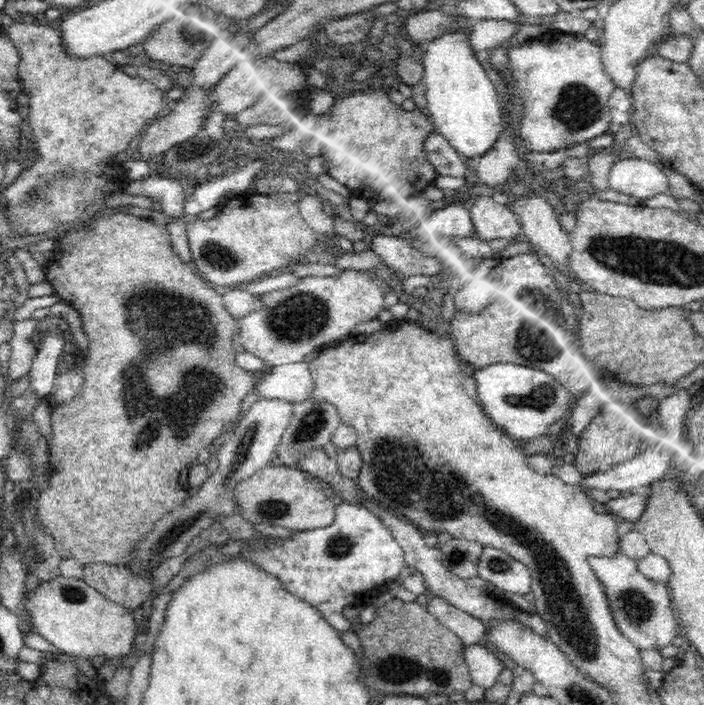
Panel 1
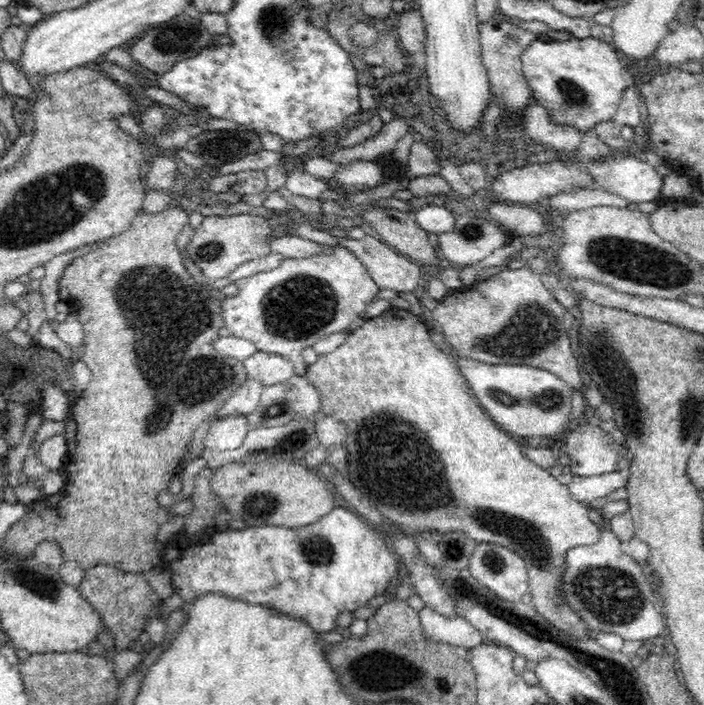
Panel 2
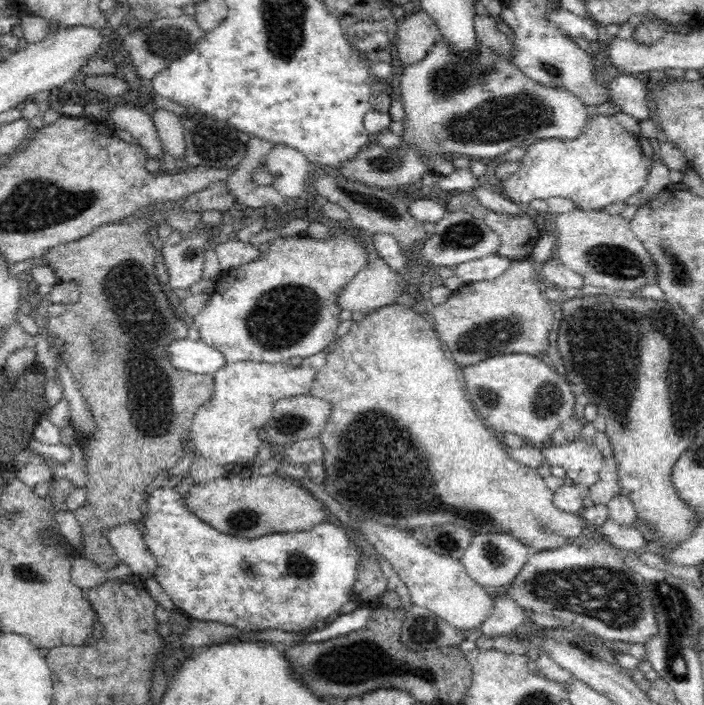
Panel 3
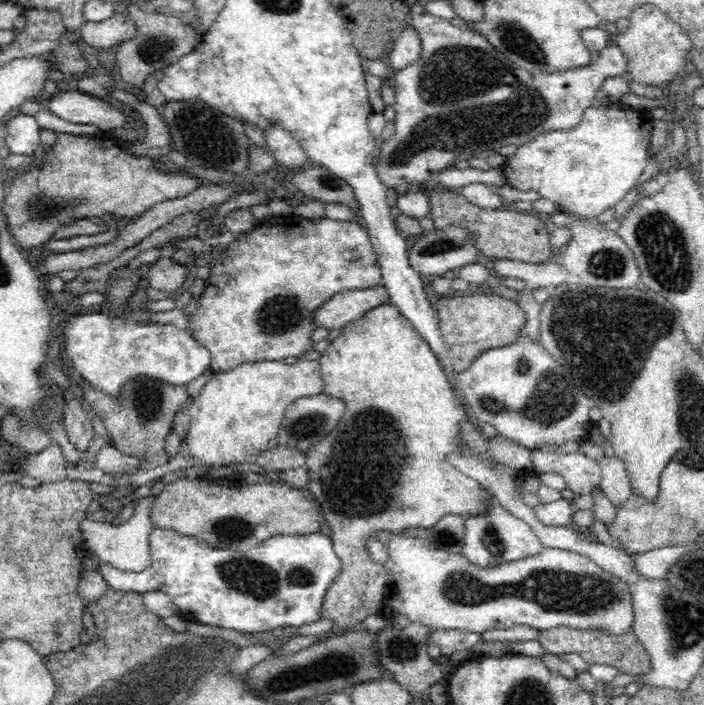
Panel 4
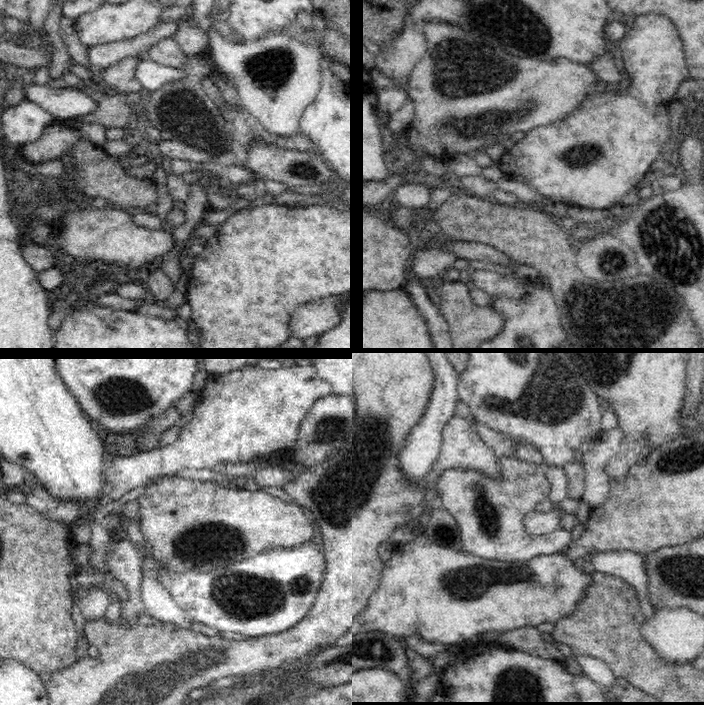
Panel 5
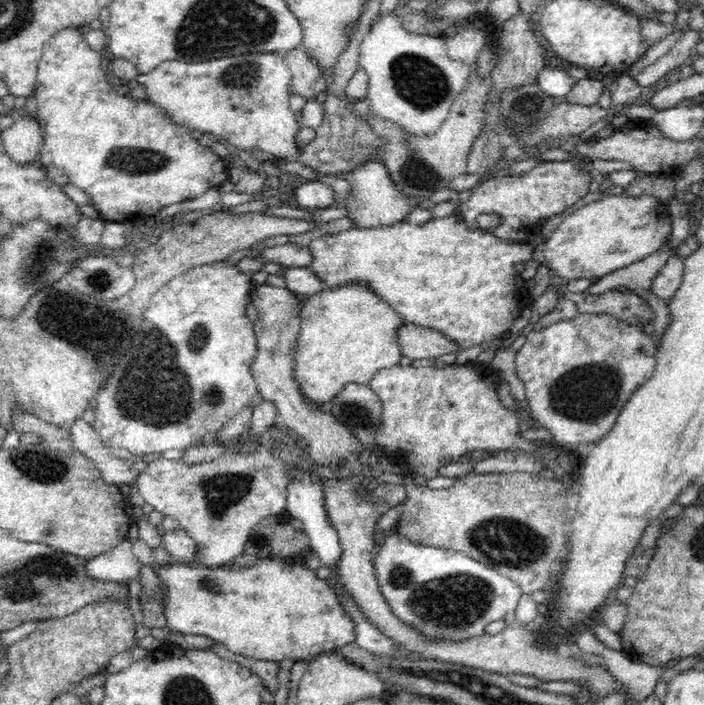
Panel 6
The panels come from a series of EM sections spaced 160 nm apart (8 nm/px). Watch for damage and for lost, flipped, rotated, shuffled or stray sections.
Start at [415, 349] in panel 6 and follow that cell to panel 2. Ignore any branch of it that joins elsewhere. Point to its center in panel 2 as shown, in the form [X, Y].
[389, 271]

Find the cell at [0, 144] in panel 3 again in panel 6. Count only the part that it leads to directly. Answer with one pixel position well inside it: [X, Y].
[681, 123]

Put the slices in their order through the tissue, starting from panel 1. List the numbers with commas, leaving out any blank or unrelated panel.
1, 2, 3, 4, 5, 6

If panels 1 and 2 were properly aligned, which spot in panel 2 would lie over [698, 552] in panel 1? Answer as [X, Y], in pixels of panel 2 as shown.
[690, 547]

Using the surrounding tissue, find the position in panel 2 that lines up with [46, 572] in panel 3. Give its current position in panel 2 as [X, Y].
[40, 574]

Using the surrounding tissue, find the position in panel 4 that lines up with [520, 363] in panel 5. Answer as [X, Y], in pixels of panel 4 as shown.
[520, 367]

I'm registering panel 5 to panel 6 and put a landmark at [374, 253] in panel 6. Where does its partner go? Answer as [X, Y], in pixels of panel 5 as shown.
[335, 242]

